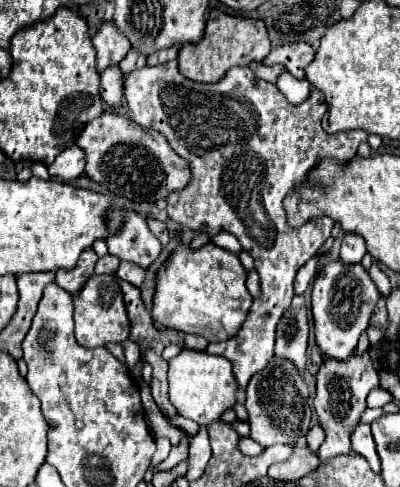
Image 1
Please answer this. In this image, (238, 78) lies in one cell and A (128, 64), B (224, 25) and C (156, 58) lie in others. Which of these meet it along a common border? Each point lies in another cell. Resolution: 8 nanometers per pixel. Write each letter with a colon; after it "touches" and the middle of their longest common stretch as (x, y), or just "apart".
A: touches (135, 69)
B: touches (202, 82)
C: touches (161, 63)

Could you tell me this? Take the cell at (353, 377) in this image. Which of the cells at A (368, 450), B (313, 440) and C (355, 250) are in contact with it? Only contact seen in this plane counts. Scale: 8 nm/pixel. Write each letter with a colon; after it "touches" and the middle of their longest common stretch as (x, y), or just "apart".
A: touches (350, 438)
B: touches (324, 436)
C: touches (339, 360)

